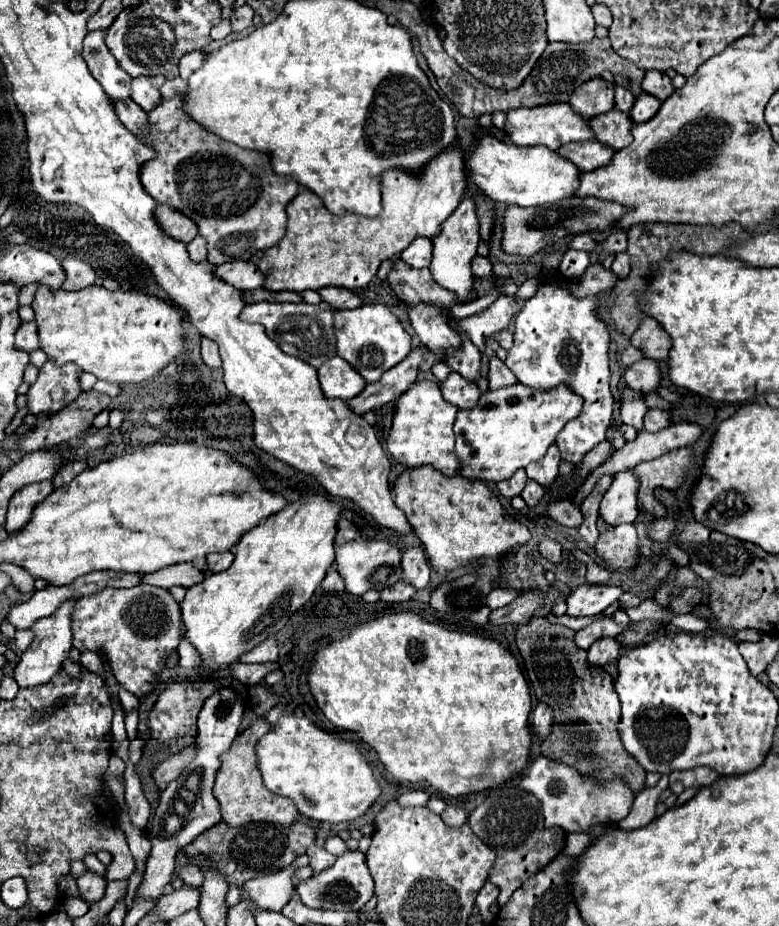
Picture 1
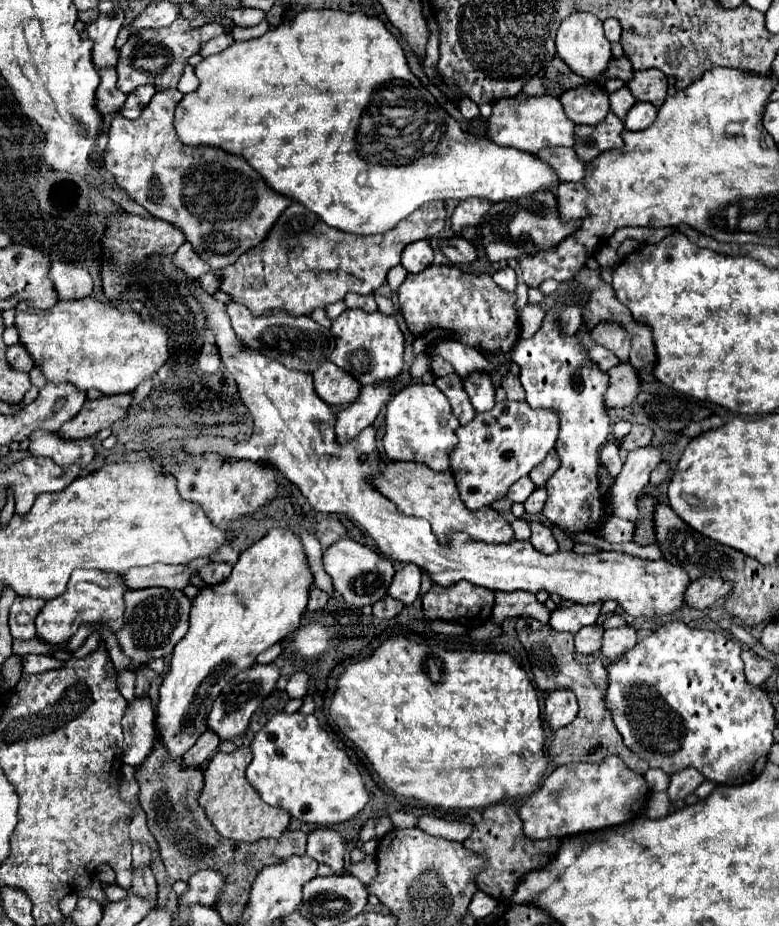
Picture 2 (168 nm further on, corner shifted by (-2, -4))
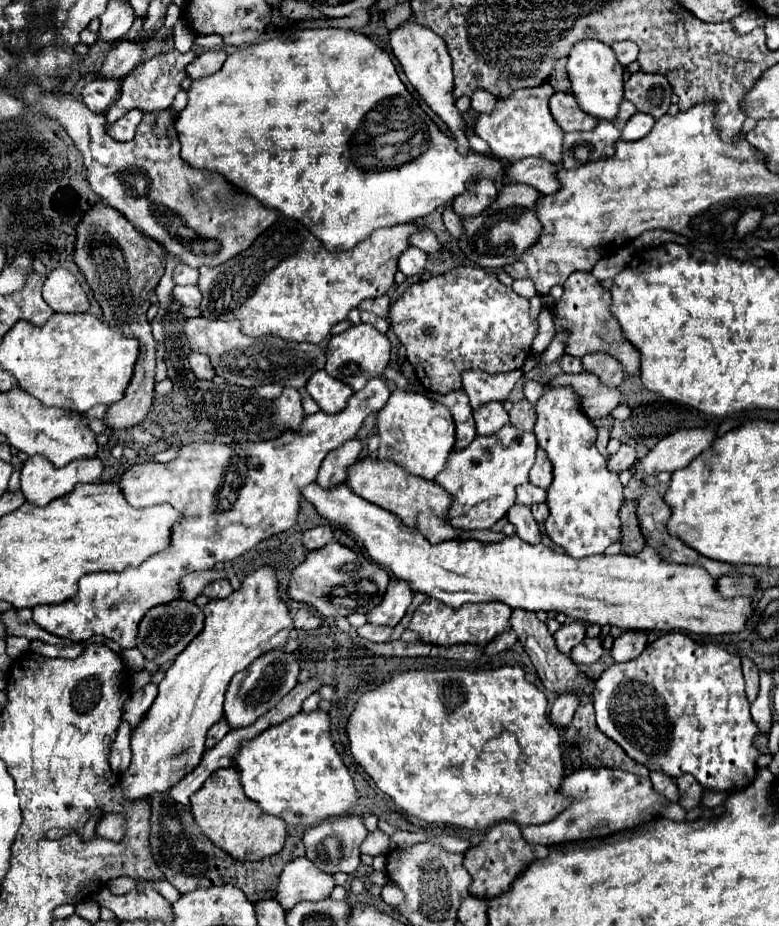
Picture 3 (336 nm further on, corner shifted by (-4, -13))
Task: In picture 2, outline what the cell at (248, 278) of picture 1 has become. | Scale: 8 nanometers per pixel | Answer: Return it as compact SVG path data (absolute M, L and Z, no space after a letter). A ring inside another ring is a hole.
M210 271L210 273L206 273L206 275L202 275L202 277L198 277L194 283L198 283L200 287L202 287L202 291L206 291L206 293L210 293L210 295L214 295L216 291L218 291L218 285L220 285L220 279Z

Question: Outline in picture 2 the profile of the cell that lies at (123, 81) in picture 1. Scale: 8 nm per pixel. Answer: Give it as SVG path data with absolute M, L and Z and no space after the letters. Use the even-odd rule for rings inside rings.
M100 3L98 19L88 25L88 37L94 41L94 65L98 69L114 67L118 61L118 51L114 49L114 41L124 25L126 15L112 3Z

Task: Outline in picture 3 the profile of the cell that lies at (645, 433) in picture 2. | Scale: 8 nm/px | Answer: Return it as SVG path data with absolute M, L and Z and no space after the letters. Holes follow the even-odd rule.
M622 444L620 450L608 458L608 466L610 470L616 470L616 472L622 472L626 468L630 468L634 462L636 462L636 450L630 446L630 444Z

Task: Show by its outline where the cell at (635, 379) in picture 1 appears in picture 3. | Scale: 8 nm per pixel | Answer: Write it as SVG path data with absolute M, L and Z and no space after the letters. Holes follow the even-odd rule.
M558 374L556 382L570 384L580 390L580 402L584 402L584 414L592 420L608 418L610 412L622 404L622 394L618 388L610 388L600 382L594 374Z

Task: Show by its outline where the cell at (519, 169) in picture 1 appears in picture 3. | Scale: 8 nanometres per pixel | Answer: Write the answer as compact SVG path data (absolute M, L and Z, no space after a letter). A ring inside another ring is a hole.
M304 28L304 30L294 30L290 36L276 36L258 44L250 44L244 48L238 48L232 52L224 66L204 78L198 78L192 82L188 90L188 106L178 114L176 118L176 132L182 144L182 158L194 166L194 168L206 168L224 174L234 186L240 186L240 190L246 190L264 206L278 210L280 214L288 218L296 218L298 222L304 222L304 226L312 228L312 234L324 242L324 248L338 252L338 250L350 250L362 240L366 240L374 230L380 228L392 228L404 222L412 222L416 218L424 218L430 212L434 212L440 206L448 206L456 196L468 192L466 184L468 182L478 182L482 178L492 180L496 186L506 184L506 164L494 156L486 156L474 150L468 150L466 154L458 152L456 140L448 134L444 134L434 120L420 108L418 100L408 92L404 82L400 80L396 66L390 58L390 54L380 48L376 42L372 42L368 36L364 36L358 30L352 28ZM412 128L410 136L404 136L404 142L400 146L374 146L374 140L378 138L380 132L398 132L398 130L408 130Z

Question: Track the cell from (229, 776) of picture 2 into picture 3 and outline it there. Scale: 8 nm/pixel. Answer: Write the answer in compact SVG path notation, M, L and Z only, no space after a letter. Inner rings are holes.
M234 766L216 770L204 782L204 786L192 794L190 810L204 836L208 836L218 848L236 860L260 860L264 856L272 856L284 846L284 840L288 836L286 822L282 822L282 818L264 814L260 806L256 806L256 802L244 794L240 772Z

